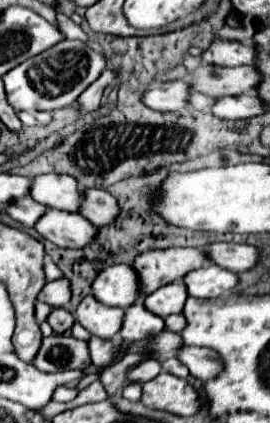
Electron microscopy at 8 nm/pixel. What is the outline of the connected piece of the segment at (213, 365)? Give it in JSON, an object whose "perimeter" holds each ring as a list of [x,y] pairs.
{"perimeter":[[[184,345],[174,357],[178,357],[178,361],[182,361],[190,369],[190,373],[202,381],[218,375],[220,359],[212,349]]]}

